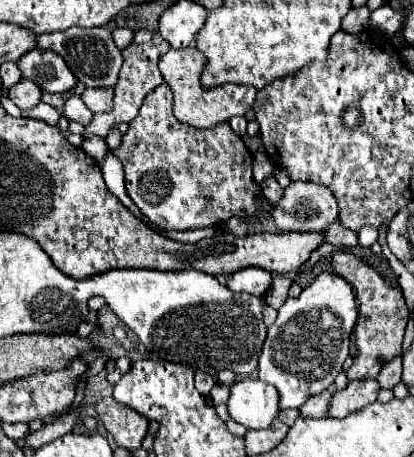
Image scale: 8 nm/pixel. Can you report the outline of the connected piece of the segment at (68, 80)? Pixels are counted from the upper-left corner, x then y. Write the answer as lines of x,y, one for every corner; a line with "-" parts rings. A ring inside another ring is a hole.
32,49
18,61
18,65
22,75
32,79
42,91
68,93
78,83
64,59
54,51

